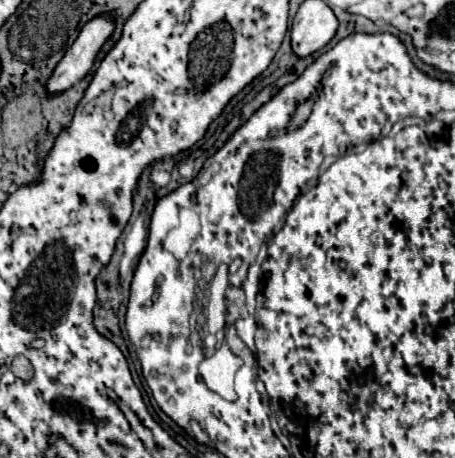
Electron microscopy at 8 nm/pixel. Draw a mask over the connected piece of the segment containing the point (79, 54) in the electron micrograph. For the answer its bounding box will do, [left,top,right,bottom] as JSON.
[48,16,114,94]

